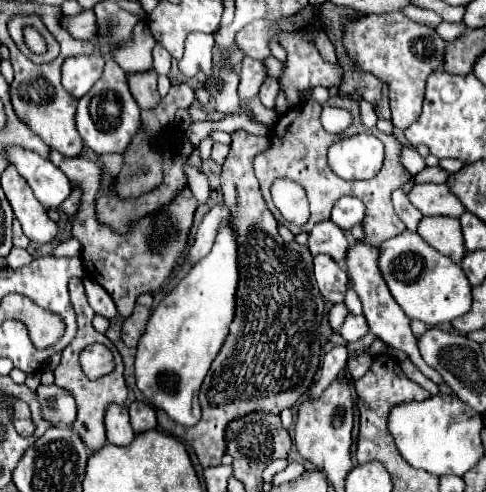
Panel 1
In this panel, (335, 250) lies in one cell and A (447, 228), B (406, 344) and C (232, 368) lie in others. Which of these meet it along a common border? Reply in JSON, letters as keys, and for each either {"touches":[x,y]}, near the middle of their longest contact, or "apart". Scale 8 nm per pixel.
{"A":"apart","B":{"touches":[346,254]},"C":{"touches":[310,251]}}

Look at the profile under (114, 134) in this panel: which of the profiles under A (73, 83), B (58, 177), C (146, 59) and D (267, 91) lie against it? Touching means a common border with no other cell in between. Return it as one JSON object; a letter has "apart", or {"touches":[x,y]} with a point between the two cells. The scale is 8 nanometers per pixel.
{"A":{"touches":[96,80]},"B":"apart","C":{"touches":[119,65]},"D":"apart"}

